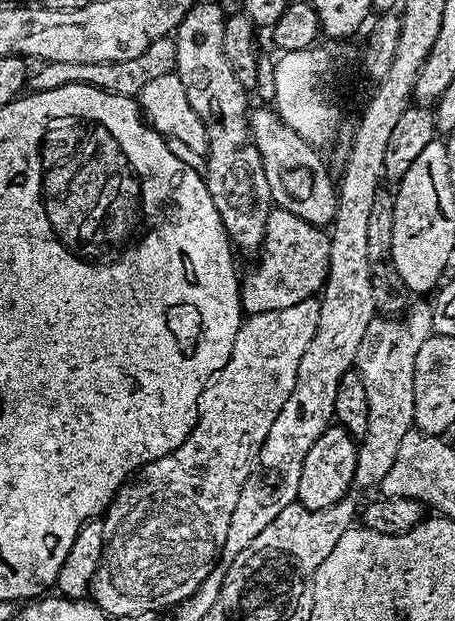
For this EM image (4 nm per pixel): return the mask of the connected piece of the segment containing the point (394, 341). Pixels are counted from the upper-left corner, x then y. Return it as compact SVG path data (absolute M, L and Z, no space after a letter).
M417 298L409 308L409 313L402 320L384 320L381 314L374 315L369 324L367 334L363 334L363 342L359 342L357 359L355 361L356 371L360 372L363 378L363 386L367 390L367 402L369 403L369 431L363 436L359 444L359 463L353 475L354 485L359 489L376 489L385 477L384 472L391 470L395 466L395 454L399 454L399 442L414 427L413 423L413 403L415 394L413 393L413 379L415 378L415 357L413 352L419 354L417 344L423 346L421 336L432 336L433 308L425 305L424 299Z

